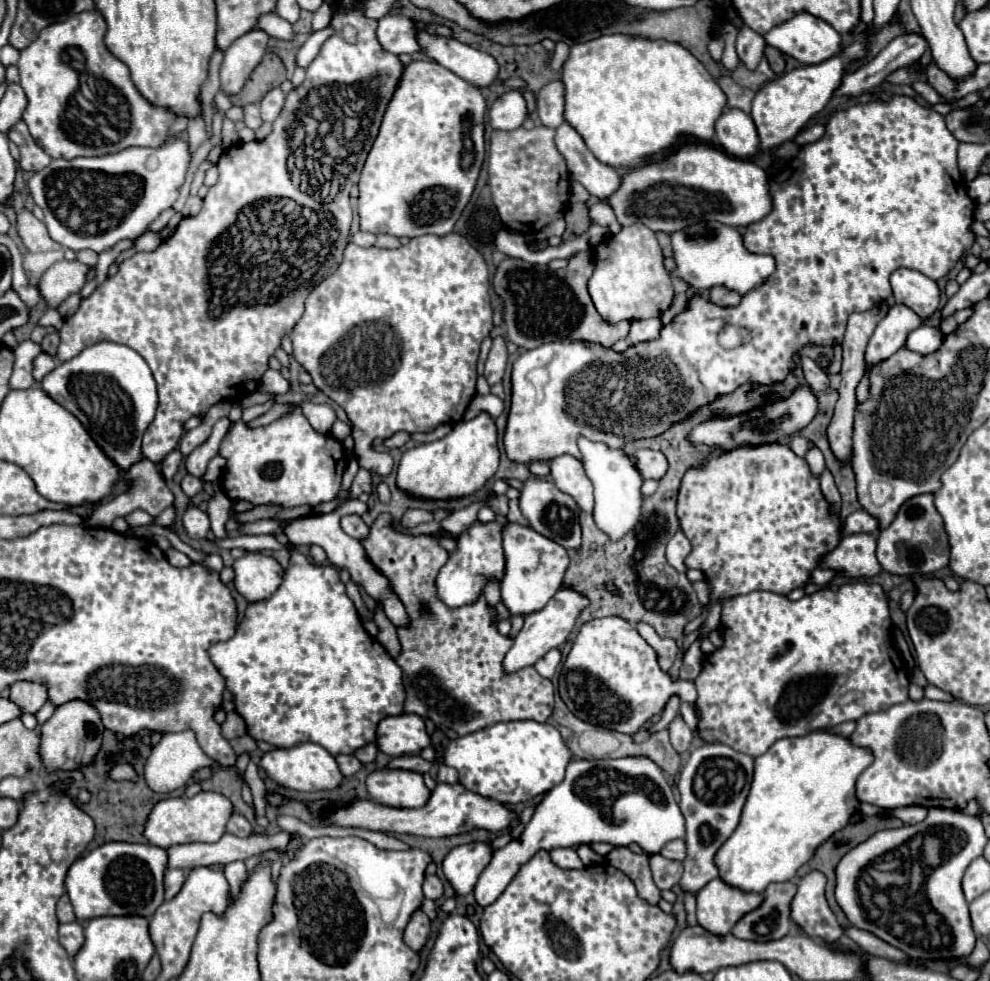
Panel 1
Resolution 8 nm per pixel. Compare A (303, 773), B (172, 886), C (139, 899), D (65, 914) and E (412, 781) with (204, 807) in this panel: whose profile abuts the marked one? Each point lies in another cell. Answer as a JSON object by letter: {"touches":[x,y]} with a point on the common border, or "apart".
{"A":"apart","B":"apart","C":{"touches":[154,845]},"D":"apart","E":"apart"}

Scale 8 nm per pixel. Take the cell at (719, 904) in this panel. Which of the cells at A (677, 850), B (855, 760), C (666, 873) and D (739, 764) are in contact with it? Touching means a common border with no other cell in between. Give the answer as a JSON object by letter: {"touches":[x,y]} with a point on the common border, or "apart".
{"A":"apart","B":{"touches":[737,888]},"C":"apart","D":{"touches":[704,885]}}

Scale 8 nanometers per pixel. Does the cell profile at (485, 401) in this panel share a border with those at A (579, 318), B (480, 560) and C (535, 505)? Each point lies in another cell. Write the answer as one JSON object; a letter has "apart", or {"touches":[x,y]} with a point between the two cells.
{"A":"apart","B":"apart","C":"apart"}

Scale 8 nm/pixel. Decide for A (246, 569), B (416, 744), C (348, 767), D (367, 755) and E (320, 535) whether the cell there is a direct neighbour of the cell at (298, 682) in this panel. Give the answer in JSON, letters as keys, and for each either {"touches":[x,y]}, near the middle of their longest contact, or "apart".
{"A":{"touches":[272,593]},"B":{"touches":[381,720]},"C":{"touches":[345,753]},"D":{"touches":[364,746]},"E":{"touches":[334,566]}}

